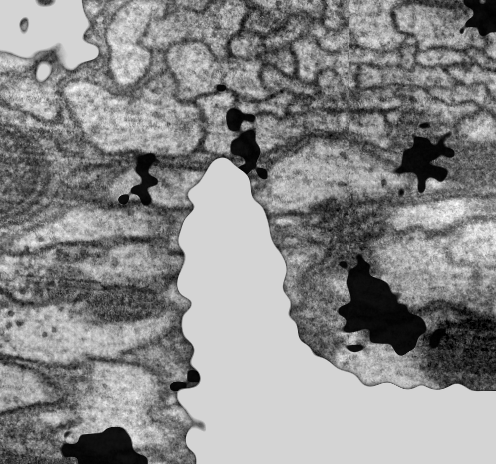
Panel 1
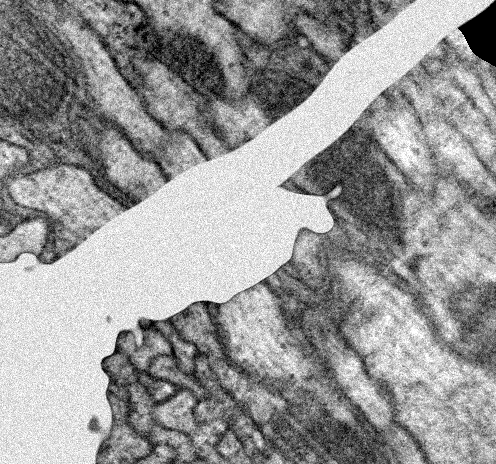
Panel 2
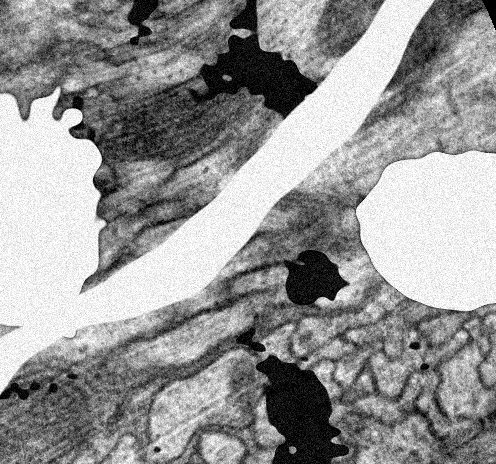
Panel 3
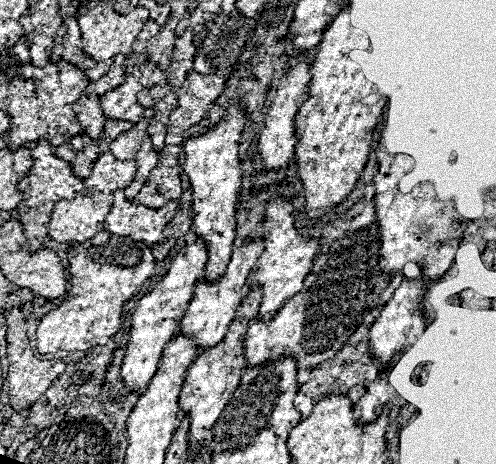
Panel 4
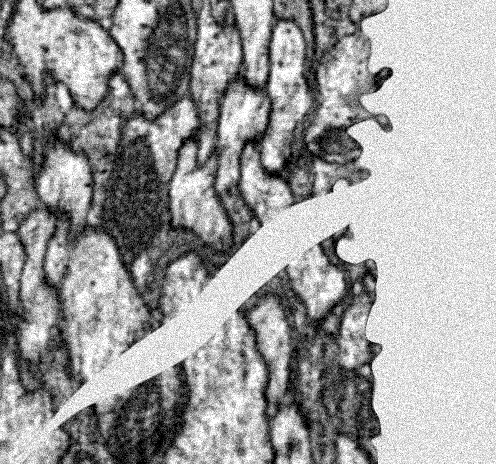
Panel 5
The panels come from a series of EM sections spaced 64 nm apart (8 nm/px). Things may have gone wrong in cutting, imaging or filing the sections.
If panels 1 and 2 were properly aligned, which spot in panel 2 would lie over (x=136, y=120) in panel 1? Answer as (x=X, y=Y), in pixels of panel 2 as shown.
(x=78, y=210)

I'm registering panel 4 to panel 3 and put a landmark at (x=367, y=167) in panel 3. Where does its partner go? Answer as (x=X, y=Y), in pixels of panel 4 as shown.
(x=334, y=130)

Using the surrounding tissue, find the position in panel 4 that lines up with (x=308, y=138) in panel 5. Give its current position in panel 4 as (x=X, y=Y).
(x=151, y=270)

